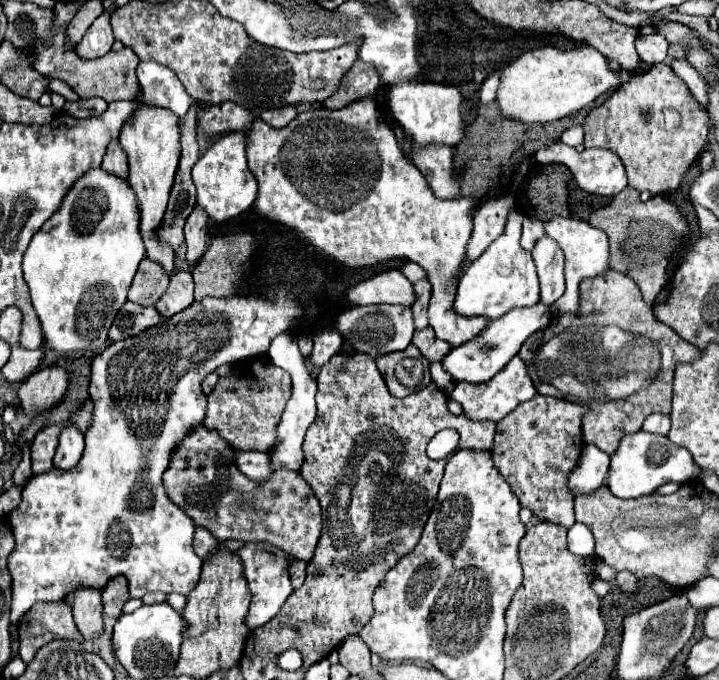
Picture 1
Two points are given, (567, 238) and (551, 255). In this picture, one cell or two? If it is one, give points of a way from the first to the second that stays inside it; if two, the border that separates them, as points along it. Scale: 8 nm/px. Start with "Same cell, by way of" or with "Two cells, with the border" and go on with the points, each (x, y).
Two cells, with the border (546, 235), (555, 240), (556, 244), (559, 244), (563, 250), (566, 283), (565, 293), (550, 308)

